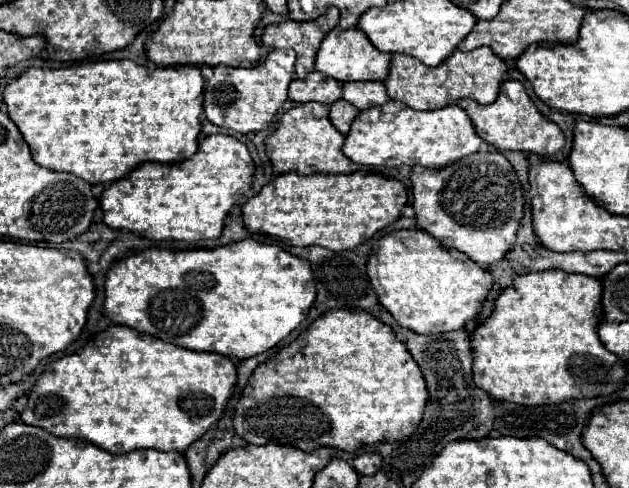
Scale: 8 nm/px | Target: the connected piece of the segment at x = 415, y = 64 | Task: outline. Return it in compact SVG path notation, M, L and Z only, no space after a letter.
M480 46L470 52L456 50L452 56L448 56L448 60L444 60L436 68L424 66L416 58L396 54L392 56L390 74L384 80L384 86L392 100L404 102L414 110L438 110L448 104L456 104L462 98L472 98L480 104L492 104L498 98L500 86L506 78L506 70L506 62L498 58L488 46Z

